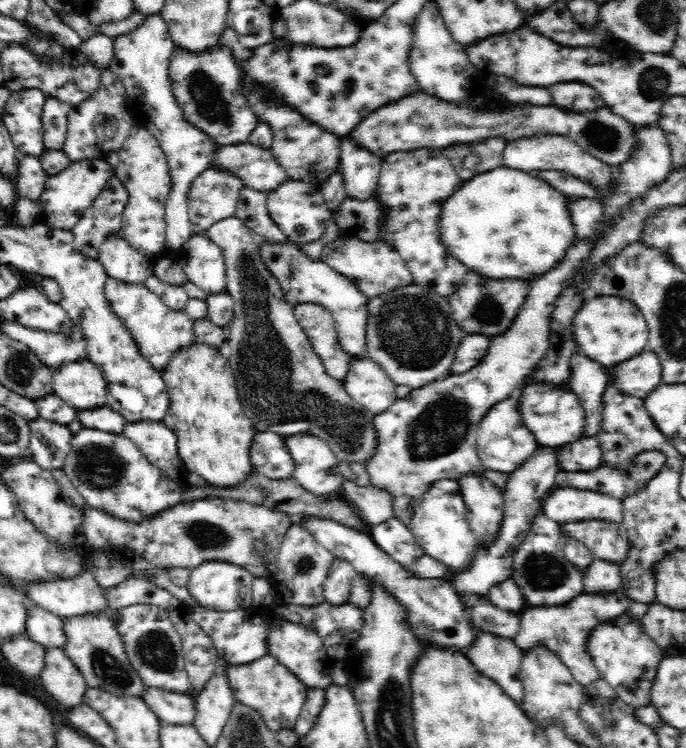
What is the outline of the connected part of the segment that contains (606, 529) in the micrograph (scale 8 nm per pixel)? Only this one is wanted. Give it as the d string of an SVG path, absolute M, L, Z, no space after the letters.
M590 519L559 524L559 529L606 561L621 565L628 554L627 530L622 523Z

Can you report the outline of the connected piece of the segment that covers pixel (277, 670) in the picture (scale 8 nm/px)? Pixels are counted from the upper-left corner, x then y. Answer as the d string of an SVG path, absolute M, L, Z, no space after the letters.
M268 654L248 664L229 663L226 673L228 673L236 702L256 709L260 717L266 721L268 729L276 732L284 728L294 728L310 688L298 680L298 677L282 665L276 657Z

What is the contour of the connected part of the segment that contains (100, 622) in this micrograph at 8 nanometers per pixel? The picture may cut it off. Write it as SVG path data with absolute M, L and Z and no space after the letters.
M110 611L70 616L63 621L66 634L64 653L84 675L84 680L89 687L104 689L120 696L141 697L146 692L146 685L143 684L136 669L128 662L124 641L116 631Z

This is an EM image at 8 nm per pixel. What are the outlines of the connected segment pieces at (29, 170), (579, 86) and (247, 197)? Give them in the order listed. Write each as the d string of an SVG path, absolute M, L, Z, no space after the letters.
M22 156L19 158L15 187L18 196L36 201L40 198L47 181L46 171L38 157Z
M582 82L556 83L552 88L552 102L560 109L576 113L591 113L605 106L602 97L592 86Z
M243 189L239 195L234 217L240 217L260 243L289 243L288 237L274 223L268 213L267 196L266 192Z

